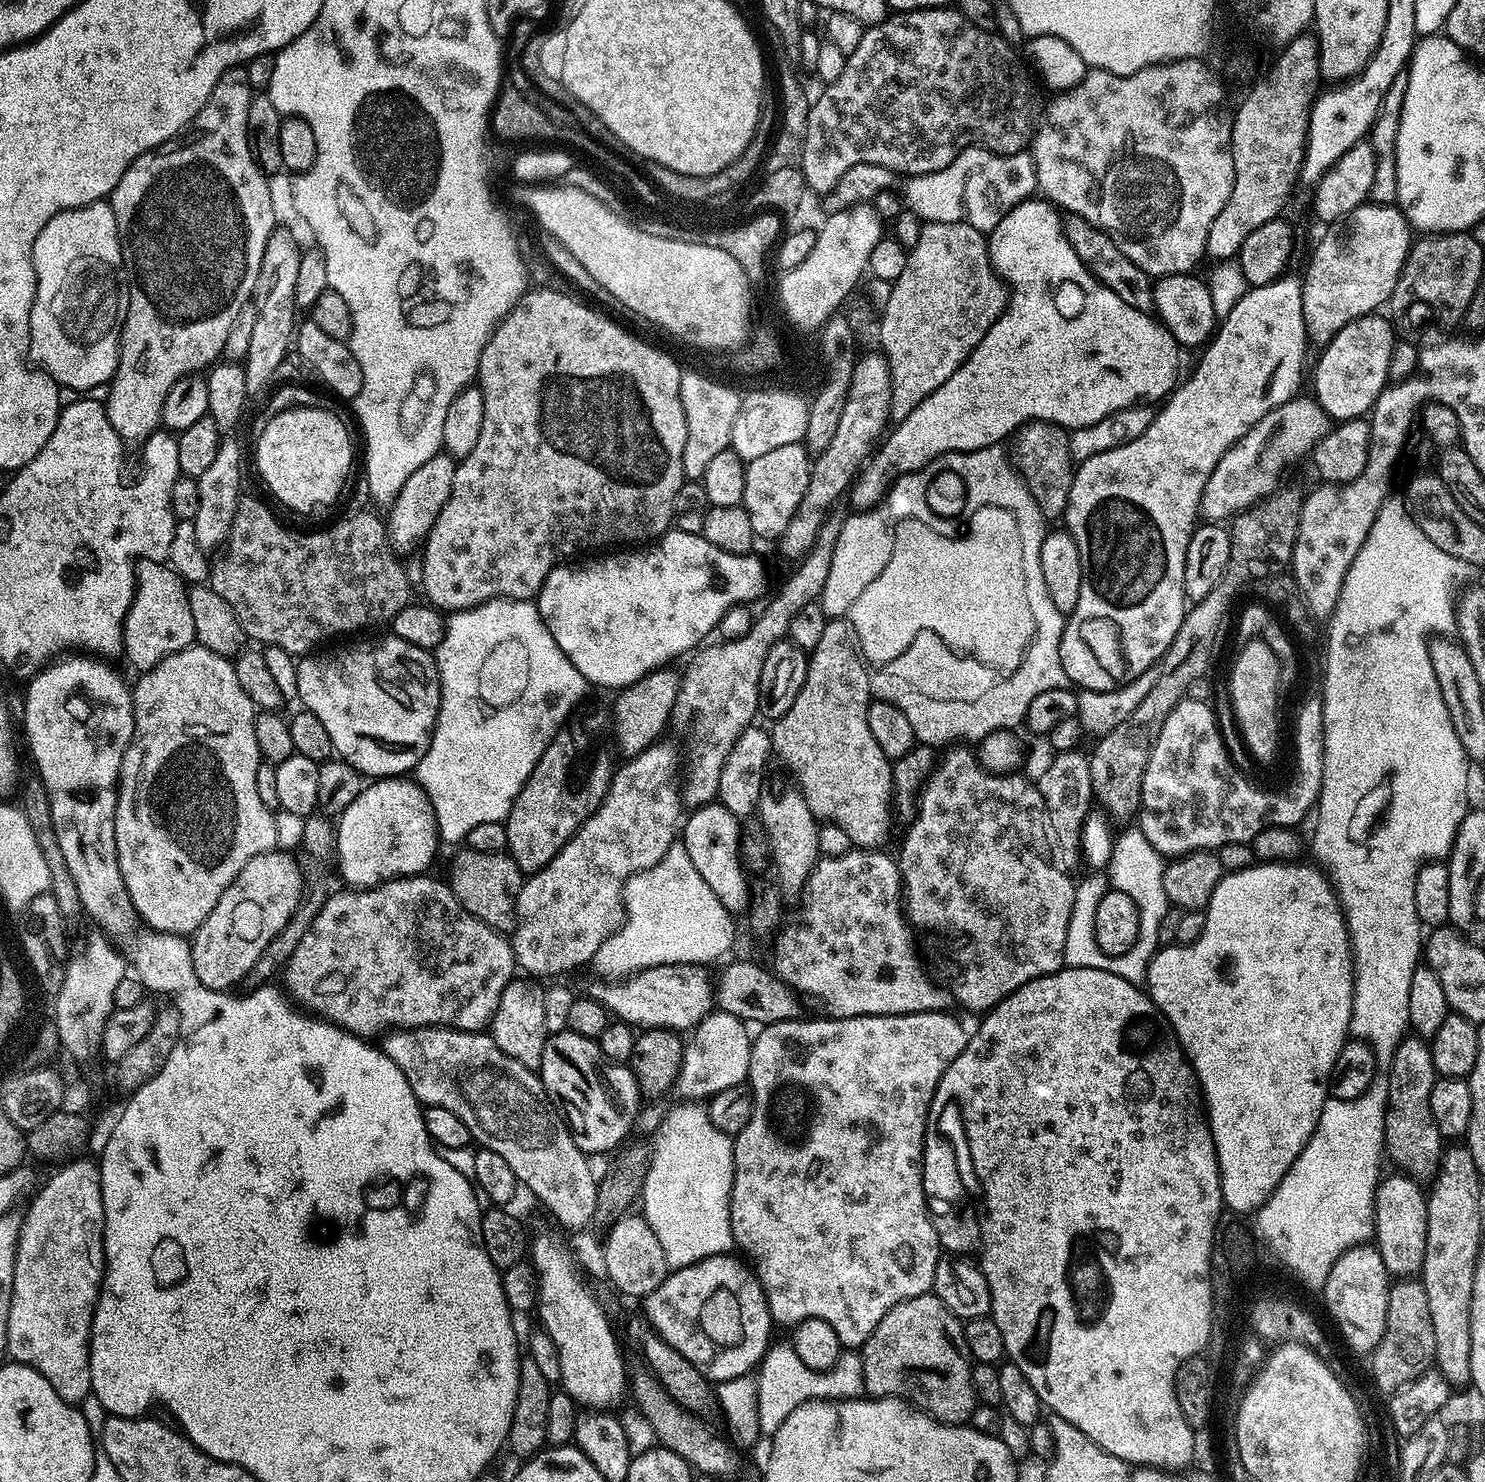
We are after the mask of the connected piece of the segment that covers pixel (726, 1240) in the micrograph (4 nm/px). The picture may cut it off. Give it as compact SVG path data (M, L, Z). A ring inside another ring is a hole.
M680 1102L677 1108L669 1107L665 1111L664 1121L656 1128L651 1140L648 1173L642 1193L642 1217L657 1235L658 1242L665 1251L669 1269L697 1264L705 1256L731 1253L734 1248L730 1226L730 1202L734 1182L733 1137L714 1126L703 1103Z

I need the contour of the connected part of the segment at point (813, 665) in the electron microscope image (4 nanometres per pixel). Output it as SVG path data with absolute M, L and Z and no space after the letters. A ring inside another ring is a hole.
M843 618L829 619L826 630L816 648L811 649L806 670L806 682L794 698L794 706L771 725L772 750L775 759L781 760L793 776L795 787L804 796L806 806L817 821L833 824L850 834L857 848L873 850L884 846L892 832L894 821L894 793L892 790L893 761L882 754L878 742L870 735L866 714L870 703L868 691L869 669L860 651L858 634L854 626Z

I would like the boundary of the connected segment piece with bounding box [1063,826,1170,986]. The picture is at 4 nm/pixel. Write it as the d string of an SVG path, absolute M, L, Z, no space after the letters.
M1128 826L1121 836L1117 835L1112 841L1112 853L1106 869L1108 880L1115 891L1130 894L1138 906L1139 926L1138 938L1125 954L1116 957L1107 956L1098 946L1094 934L1094 916L1098 910L1098 899L1084 900L1084 888L1078 886L1075 890L1074 905L1067 923L1066 941L1063 947L1065 965L1069 968L1100 969L1108 973L1117 974L1120 978L1137 986L1143 985L1147 979L1149 963L1161 947L1158 929L1162 926L1162 918L1170 911L1164 885L1165 857L1160 855L1154 846L1150 846L1150 838L1142 834L1138 826Z

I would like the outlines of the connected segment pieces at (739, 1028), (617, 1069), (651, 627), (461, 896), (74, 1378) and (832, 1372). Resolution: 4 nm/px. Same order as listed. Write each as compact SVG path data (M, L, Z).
M719 1010L713 1011L693 1031L692 1040L689 1039L684 1049L683 1066L680 1068L679 1078L677 1080L677 1093L681 1093L686 1100L704 1100L711 1098L730 1086L745 1083L749 1072L750 1050L752 1049L752 1036L745 1021L737 1016L730 1015L728 1012Z
M565 1030L551 1033L545 1040L538 1075L548 1096L567 1120L574 1142L585 1154L611 1153L625 1143L623 1140L628 1131L633 1131L642 1107L631 1067L608 1063L597 1041Z
M669 530L655 543L648 546L645 552L636 551L640 550L620 550L617 551L620 552L617 556L608 556L604 561L592 560L585 568L557 566L546 578L538 597L540 616L544 619L544 625L550 630L554 642L558 642L562 654L566 654L566 658L570 658L572 665L583 674L589 685L595 687L597 684L600 688L612 688L611 690L626 688L629 684L641 680L646 674L671 665L673 663L671 660L675 656L699 649L711 637L708 635L716 632L718 622L722 618L722 614L726 614L726 610L730 610L735 604L751 605L752 600L758 599L764 592L764 564L756 557L756 554L730 554L726 550L714 546L714 542L710 542L702 534L686 534L679 530Z
M467 846L460 850L446 875L452 893L465 910L474 914L474 918L486 922L486 926L495 928L501 934L511 934L516 929L516 899L525 881L520 867L504 852L482 854Z
M78 1158L73 1162L65 1163L63 1166L57 1167L53 1172L56 1173L41 1186L40 1193L33 1198L28 1212L26 1211L23 1215L24 1225L22 1226L22 1234L18 1242L18 1254L14 1262L14 1290L12 1291L10 1318L8 1319L7 1355L15 1363L25 1364L34 1370L38 1370L38 1374L42 1374L42 1378L46 1378L46 1382L50 1382L50 1386L54 1386L54 1390L58 1390L58 1394L67 1404L80 1406L83 1405L86 1397L92 1395L88 1341L92 1338L92 1315L96 1313L96 1303L100 1297L100 1285L104 1282L104 1207L102 1206L102 1186L100 1185L99 1167L93 1161L91 1164L88 1158Z
M773 1343L760 1360L756 1384L761 1419L760 1431L771 1434L778 1430L778 1426L782 1426L784 1419L799 1404L804 1404L808 1400L852 1400L863 1397L865 1390L862 1355L856 1350L841 1351L838 1362L834 1362L832 1368L819 1372L810 1370L810 1366L806 1366L802 1358L794 1354L791 1343Z

